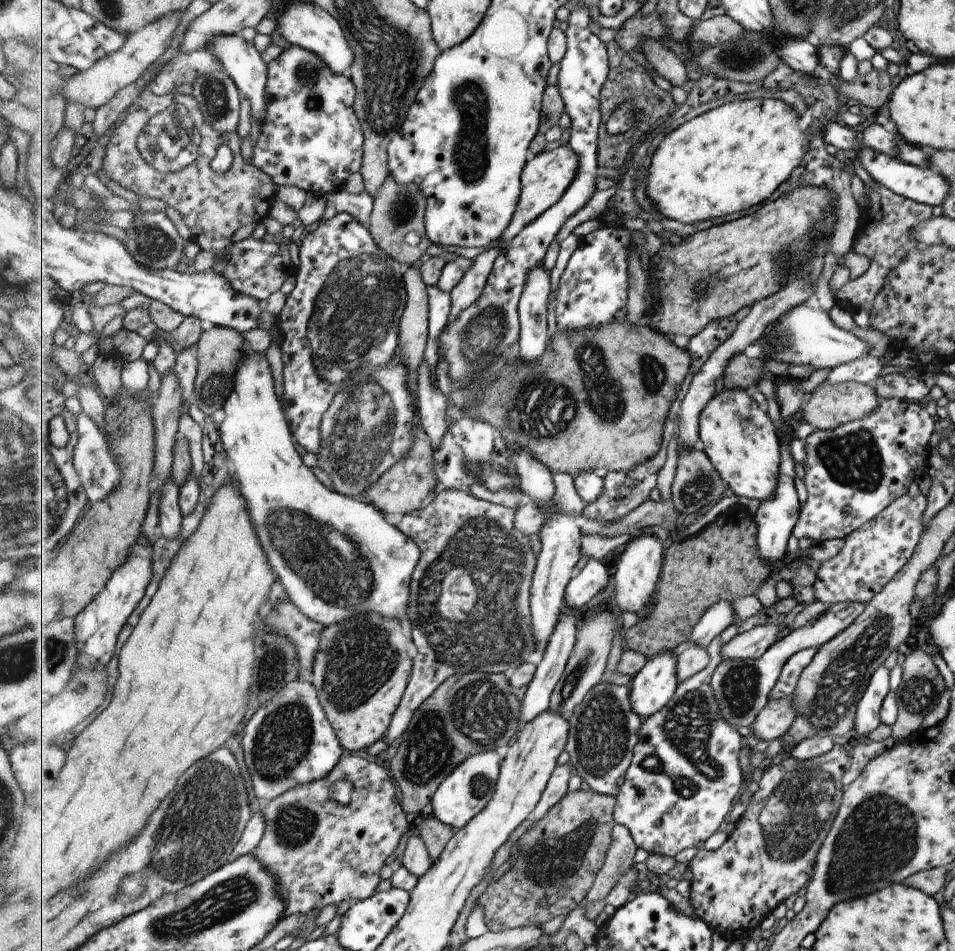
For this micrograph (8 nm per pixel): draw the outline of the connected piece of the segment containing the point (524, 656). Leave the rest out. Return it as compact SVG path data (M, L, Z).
M451 489L434 496L432 503L415 512L406 514L397 526L413 540L416 540L419 548L422 550L422 558L419 559L419 564L415 567L414 576L410 584L410 612L408 629L413 636L413 646L415 652L414 670L408 684L406 694L403 695L402 702L395 710L393 718L391 718L391 726L386 732L385 739L388 744L393 744L401 734L405 734L409 728L415 712L418 708L453 675L462 675L473 671L483 671L486 673L506 673L509 674L517 670L523 663L527 663L536 659L537 641L532 631L534 623L530 598L532 595L532 584L538 563L538 555L535 556L531 544L529 544L529 535L520 531L515 526L515 517L517 511L514 508L492 503L483 499L478 499L471 495L468 491L461 489Z

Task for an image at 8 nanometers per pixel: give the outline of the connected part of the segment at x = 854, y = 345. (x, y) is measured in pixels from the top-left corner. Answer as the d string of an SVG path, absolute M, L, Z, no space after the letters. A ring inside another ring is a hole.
M804 304L795 307L774 323L768 334L774 336L773 342L775 343L776 356L771 358L786 363L809 364L818 369L827 366L832 369L833 366L841 363L851 362L855 358L867 355L870 348L851 331L839 330L837 326L833 326L827 314L817 312Z

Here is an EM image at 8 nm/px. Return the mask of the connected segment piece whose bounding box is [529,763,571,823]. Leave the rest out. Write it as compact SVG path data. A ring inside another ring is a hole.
M569 763L566 765L559 764L555 768L554 775L550 778L549 784L546 786L546 791L542 794L542 799L529 817L531 821L536 823L543 820L549 810L563 800L563 797L569 792L570 780L571 765Z

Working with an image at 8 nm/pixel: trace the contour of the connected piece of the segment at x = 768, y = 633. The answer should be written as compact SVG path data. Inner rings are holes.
M765 624L753 626L751 630L739 633L722 647L722 662L727 659L756 659L763 656L778 641L777 632L779 632L779 628L777 627Z

